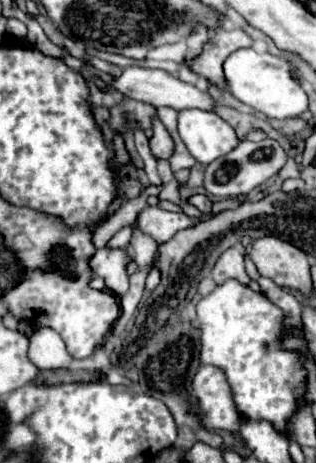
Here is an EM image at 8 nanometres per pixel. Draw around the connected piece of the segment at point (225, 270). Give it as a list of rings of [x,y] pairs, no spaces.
[[[231,247],[219,257],[219,261],[213,267],[213,279],[217,285],[225,283],[227,279],[237,279],[243,285],[249,285],[251,279],[245,273],[245,261],[239,247]]]

